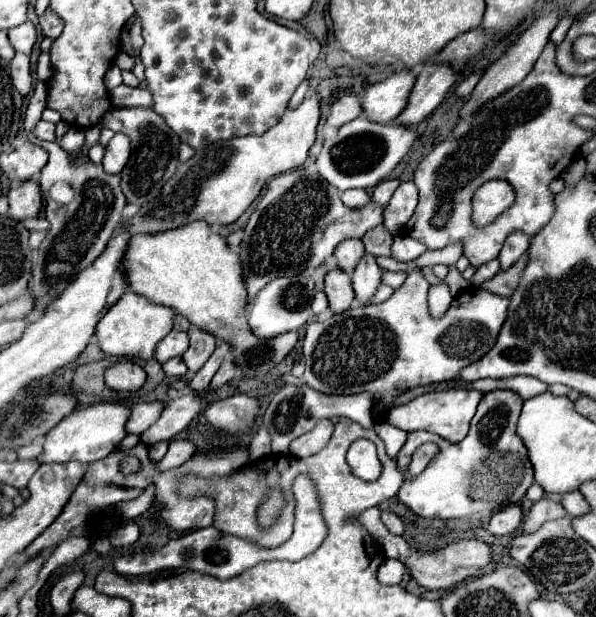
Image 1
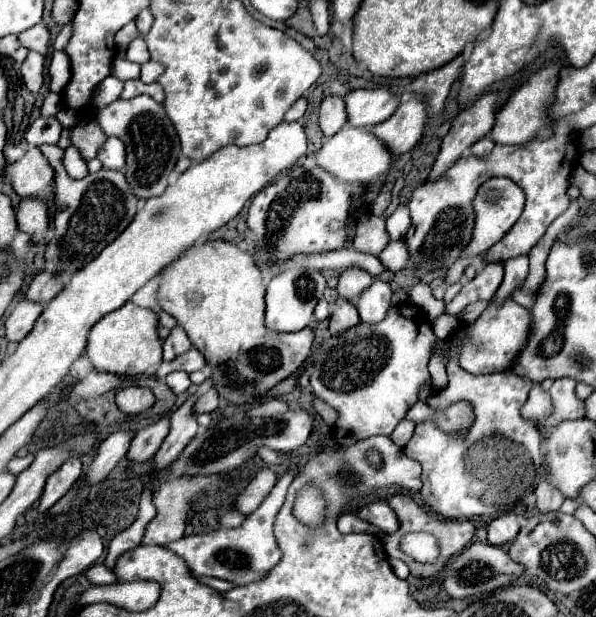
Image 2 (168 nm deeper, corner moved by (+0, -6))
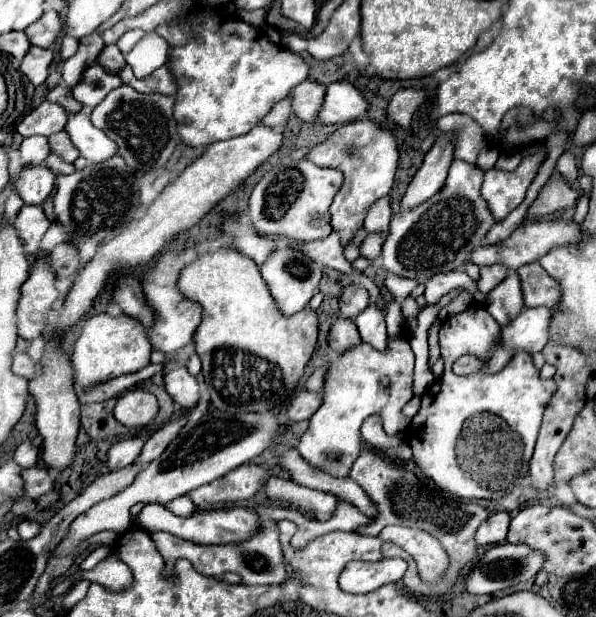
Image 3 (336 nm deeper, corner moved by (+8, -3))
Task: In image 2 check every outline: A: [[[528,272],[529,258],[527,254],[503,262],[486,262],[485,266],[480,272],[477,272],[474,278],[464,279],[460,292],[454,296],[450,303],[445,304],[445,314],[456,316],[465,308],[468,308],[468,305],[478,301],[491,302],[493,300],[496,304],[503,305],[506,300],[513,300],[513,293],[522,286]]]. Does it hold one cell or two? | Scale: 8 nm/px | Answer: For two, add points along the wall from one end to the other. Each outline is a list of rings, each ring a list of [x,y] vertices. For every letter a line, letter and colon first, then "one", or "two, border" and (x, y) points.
A: two, border (503, 262), (503, 279), (496, 289), (492, 297), (493, 299)

